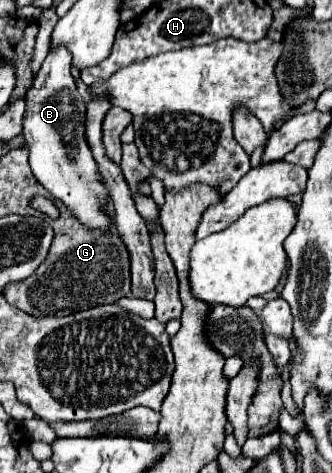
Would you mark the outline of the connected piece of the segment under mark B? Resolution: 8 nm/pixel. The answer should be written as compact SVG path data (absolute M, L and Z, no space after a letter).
M54 46L50 48L46 60L42 62L42 68L36 72L34 76L34 84L26 94L26 114L24 114L24 140L26 140L26 148L30 150L30 168L34 172L34 176L38 178L38 182L58 200L62 200L70 212L86 226L90 228L108 228L110 224L110 216L102 210L102 206L110 206L112 210L112 202L110 196L106 192L106 188L100 182L100 176L96 172L96 162L92 158L92 150L86 144L86 134L84 134L84 118L86 118L86 104L74 84L74 78L70 74L70 52L66 50L66 46Z

